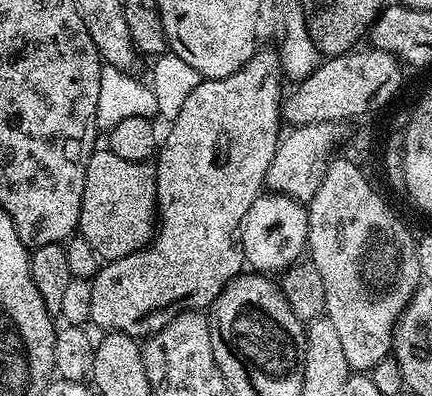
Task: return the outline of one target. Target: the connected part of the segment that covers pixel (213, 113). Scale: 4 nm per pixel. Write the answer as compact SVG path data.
M258 50L252 58L247 61L231 77L222 79L202 78L200 83L195 85L188 94L183 107L169 124L169 132L163 135L163 142L155 155L155 170L157 173L157 210L159 212L159 226L155 234L140 251L131 253L127 257L110 259L98 270L91 280L91 313L89 323L92 326L102 327L102 332L108 333L118 331L124 335L134 337L148 337L154 335L159 329L163 329L169 324L169 320L174 315L179 315L183 311L200 312L213 306L213 300L219 297L219 293L226 287L232 279L237 278L243 271L243 256L241 254L241 244L239 235L241 222L251 209L251 205L257 200L257 196L262 194L265 187L265 174L271 165L271 157L275 157L275 149L279 142L279 136L283 131L283 90L281 91L281 79L283 72L281 69L281 57L276 50Z

